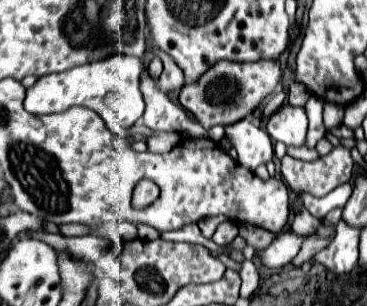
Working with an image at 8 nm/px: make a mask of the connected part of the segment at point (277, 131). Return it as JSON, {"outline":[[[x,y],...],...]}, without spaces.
{"outline":[[[283,104],[267,122],[267,132],[273,140],[285,146],[305,146],[307,116],[303,108]]]}

